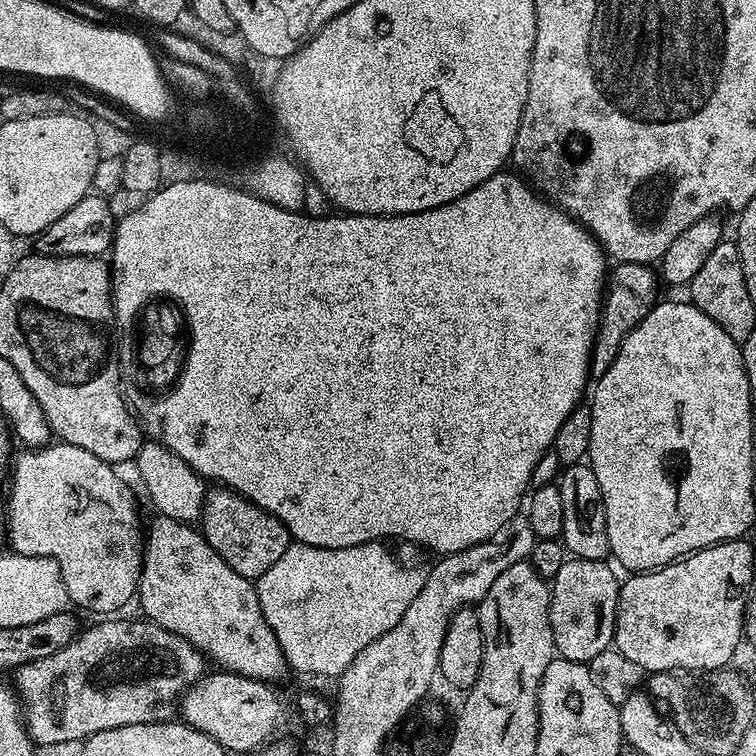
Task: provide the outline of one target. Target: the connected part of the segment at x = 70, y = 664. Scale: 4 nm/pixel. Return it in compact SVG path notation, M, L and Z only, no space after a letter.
M104 618L101 624L96 624L93 628L88 628L79 633L76 639L70 641L58 654L50 654L50 658L38 658L38 662L30 662L26 666L15 669L16 684L15 691L18 699L26 709L26 727L28 735L31 736L33 744L43 746L43 744L72 744L83 742L88 737L102 730L114 730L118 726L138 726L139 724L163 724L171 721L177 715L178 705L188 689L193 688L200 679L206 675L206 657L203 652L199 652L186 638L158 626L153 620L139 618L140 620L116 620L120 618Z

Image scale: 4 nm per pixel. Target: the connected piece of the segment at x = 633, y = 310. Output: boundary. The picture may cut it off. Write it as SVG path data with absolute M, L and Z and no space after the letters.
M638 262L617 263L616 269L609 271L606 276L606 287L604 289L604 298L600 306L600 325L596 327L596 340L592 344L592 366L590 369L593 377L599 378L606 374L610 362L618 354L622 342L650 314L652 307L658 303L656 291L662 288L661 281L658 279L658 272L655 267Z

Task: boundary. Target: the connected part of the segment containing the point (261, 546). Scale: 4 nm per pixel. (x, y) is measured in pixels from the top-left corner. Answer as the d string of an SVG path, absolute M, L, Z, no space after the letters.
M223 486L216 488L207 493L204 497L204 511L200 514L198 521L199 527L204 533L206 542L210 542L210 546L214 546L214 550L223 558L231 568L238 570L238 574L242 574L250 581L255 581L256 576L260 578L267 577L270 566L274 566L274 562L278 562L278 558L282 558L282 554L286 554L289 544L293 543L288 528L276 516L272 516L266 510L262 510L257 504L251 504L245 496L240 496L237 492L231 491Z

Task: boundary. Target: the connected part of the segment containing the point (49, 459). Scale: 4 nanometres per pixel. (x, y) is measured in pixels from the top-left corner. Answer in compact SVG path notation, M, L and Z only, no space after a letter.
M49 442L42 448L28 448L15 453L14 459L10 464L10 473L12 472L12 485L8 488L8 509L6 515L8 518L8 538L9 545L16 544L20 540L20 516L28 516L28 544L31 555L49 556L58 562L62 570L62 578L66 582L68 599L77 609L85 608L88 612L104 612L100 614L116 614L123 604L133 603L140 586L140 571L144 565L144 538L145 529L140 528L140 512L136 509L136 496L130 489L124 485L124 480L119 476L117 469L111 464L107 464L102 458L90 454L90 450L82 450L82 446L74 446L63 442Z

